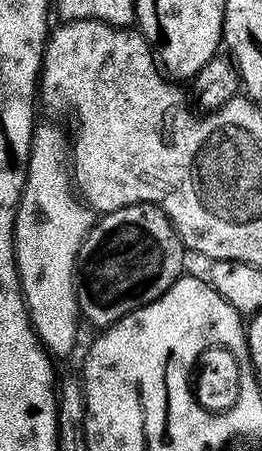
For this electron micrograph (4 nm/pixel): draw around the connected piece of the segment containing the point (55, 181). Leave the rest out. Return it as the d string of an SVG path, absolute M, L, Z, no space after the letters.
M37 127L32 133L32 149L28 152L24 189L16 208L16 265L32 328L39 336L41 344L56 358L71 354L72 347L76 344L76 335L80 332L80 324L82 325L80 307L76 301L76 256L93 223L92 209L85 205L83 199L74 195L74 181L66 171L66 140L64 144L63 130Z

